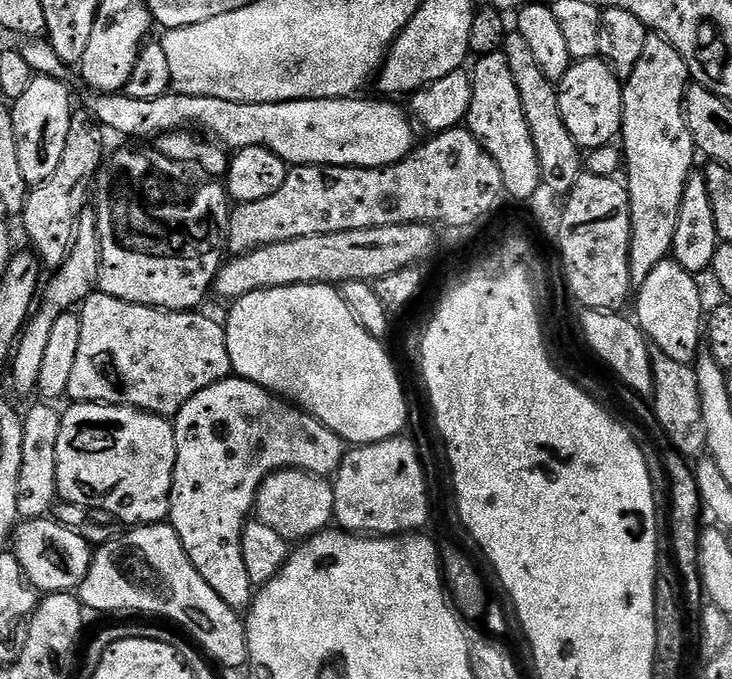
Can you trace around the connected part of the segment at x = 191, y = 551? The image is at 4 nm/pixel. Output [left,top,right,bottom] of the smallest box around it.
[168,374,345,614]

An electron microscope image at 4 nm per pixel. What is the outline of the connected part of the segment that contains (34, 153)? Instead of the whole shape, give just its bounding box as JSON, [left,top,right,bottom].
[12,76,74,186]

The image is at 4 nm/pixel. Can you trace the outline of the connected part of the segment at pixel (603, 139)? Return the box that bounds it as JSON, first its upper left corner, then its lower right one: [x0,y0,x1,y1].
[558,60,624,150]

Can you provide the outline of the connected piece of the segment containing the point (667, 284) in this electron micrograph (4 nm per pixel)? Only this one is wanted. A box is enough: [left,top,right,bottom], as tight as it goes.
[634,258,706,364]

